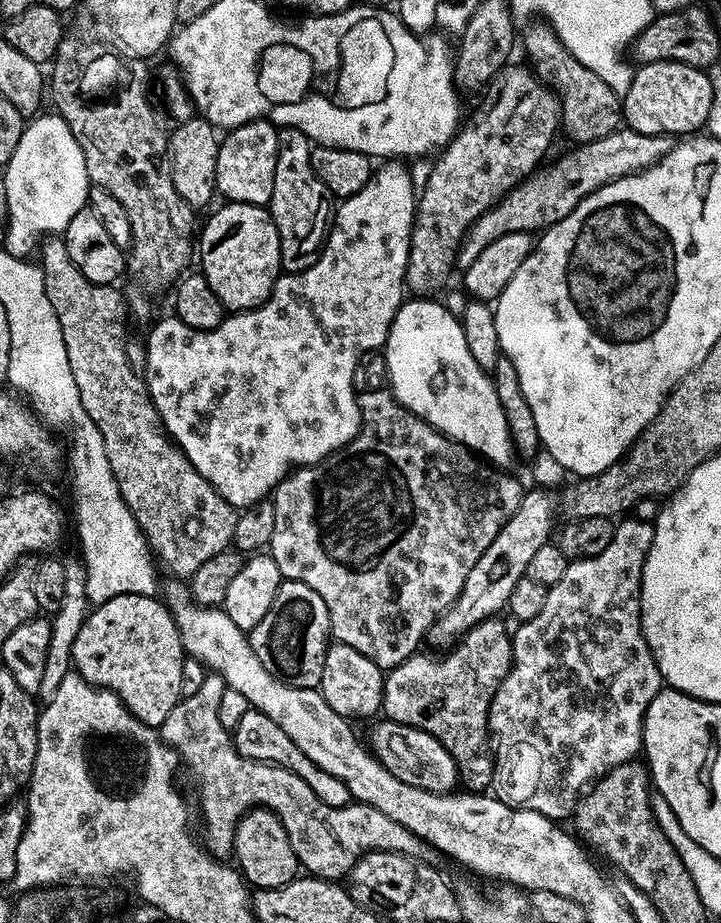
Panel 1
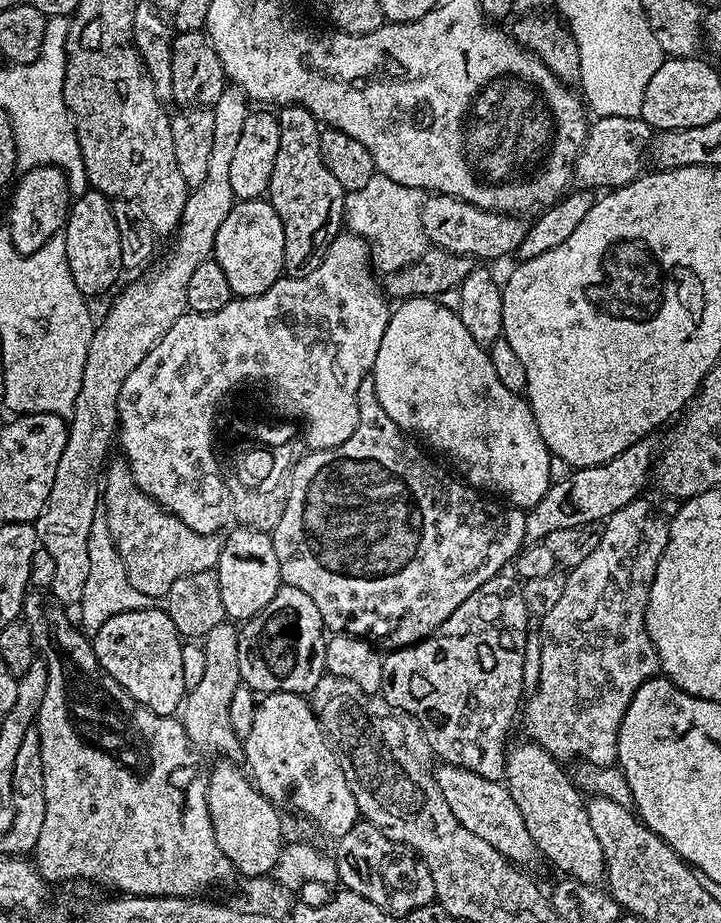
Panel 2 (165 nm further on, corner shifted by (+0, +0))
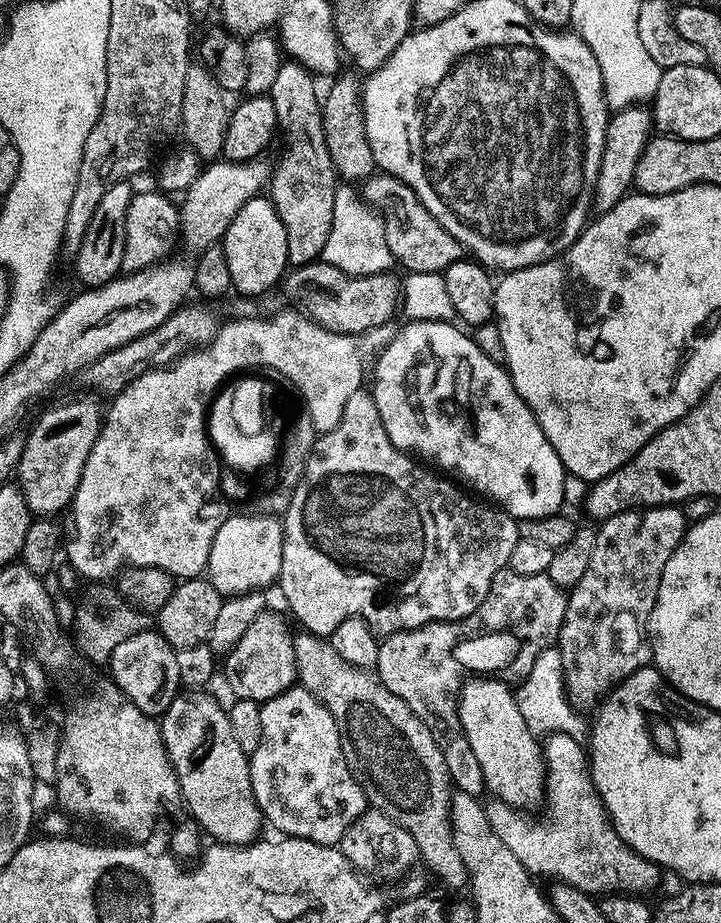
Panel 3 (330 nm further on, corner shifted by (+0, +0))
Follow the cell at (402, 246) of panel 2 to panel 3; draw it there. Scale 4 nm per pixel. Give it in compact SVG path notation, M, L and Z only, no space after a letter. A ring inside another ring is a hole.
M342 184L336 189L334 219L331 222L330 237L323 248L323 263L334 265L348 276L373 276L374 273L389 271L394 261L390 248L385 245L384 222L379 213L353 188L353 185Z

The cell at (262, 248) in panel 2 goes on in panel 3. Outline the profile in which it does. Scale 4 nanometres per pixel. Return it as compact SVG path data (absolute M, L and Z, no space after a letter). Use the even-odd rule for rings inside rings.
M264 194L246 202L246 206L242 206L238 214L234 214L234 222L230 222L226 230L222 247L226 262L230 265L233 289L244 296L260 296L263 292L270 291L279 280L281 283L289 267L286 230L282 226L282 218L278 218L271 199Z

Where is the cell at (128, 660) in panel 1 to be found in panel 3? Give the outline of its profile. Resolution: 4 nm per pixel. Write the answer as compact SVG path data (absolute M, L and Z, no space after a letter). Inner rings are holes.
M156 630L139 632L126 638L126 642L120 643L110 661L110 675L126 694L126 698L130 698L130 702L134 702L138 710L153 718L163 717L166 709L174 702L174 698L182 692L178 678L176 649Z

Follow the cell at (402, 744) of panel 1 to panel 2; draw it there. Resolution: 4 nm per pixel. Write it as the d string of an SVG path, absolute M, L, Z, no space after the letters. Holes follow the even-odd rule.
M441 763L435 769L436 785L446 798L446 806L450 806L454 818L462 822L470 834L478 834L482 842L490 842L498 854L502 854L517 866L528 866L538 853L534 838L530 838L530 830L526 830L526 822L522 822L522 813L514 806L514 798L507 787L499 780L487 780L465 768L453 764Z

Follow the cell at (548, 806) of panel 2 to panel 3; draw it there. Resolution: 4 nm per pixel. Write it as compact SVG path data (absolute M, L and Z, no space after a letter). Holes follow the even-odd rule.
M472 678L458 692L460 709L460 725L474 750L474 758L478 758L478 766L482 766L484 787L493 792L495 799L508 804L517 810L532 810L545 803L546 800L546 765L541 741L526 726L518 708L513 689L507 683L495 678Z

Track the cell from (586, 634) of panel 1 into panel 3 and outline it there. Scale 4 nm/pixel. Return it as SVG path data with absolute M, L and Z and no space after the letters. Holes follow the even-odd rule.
M676 506L633 510L618 514L599 525L594 554L590 554L590 566L586 566L582 582L575 584L567 593L568 605L558 637L564 691L573 709L595 709L614 686L620 685L630 674L641 671L649 663L650 648L646 643L648 619L658 598L662 570L666 570L670 554L674 554L686 531L686 519L680 510Z

